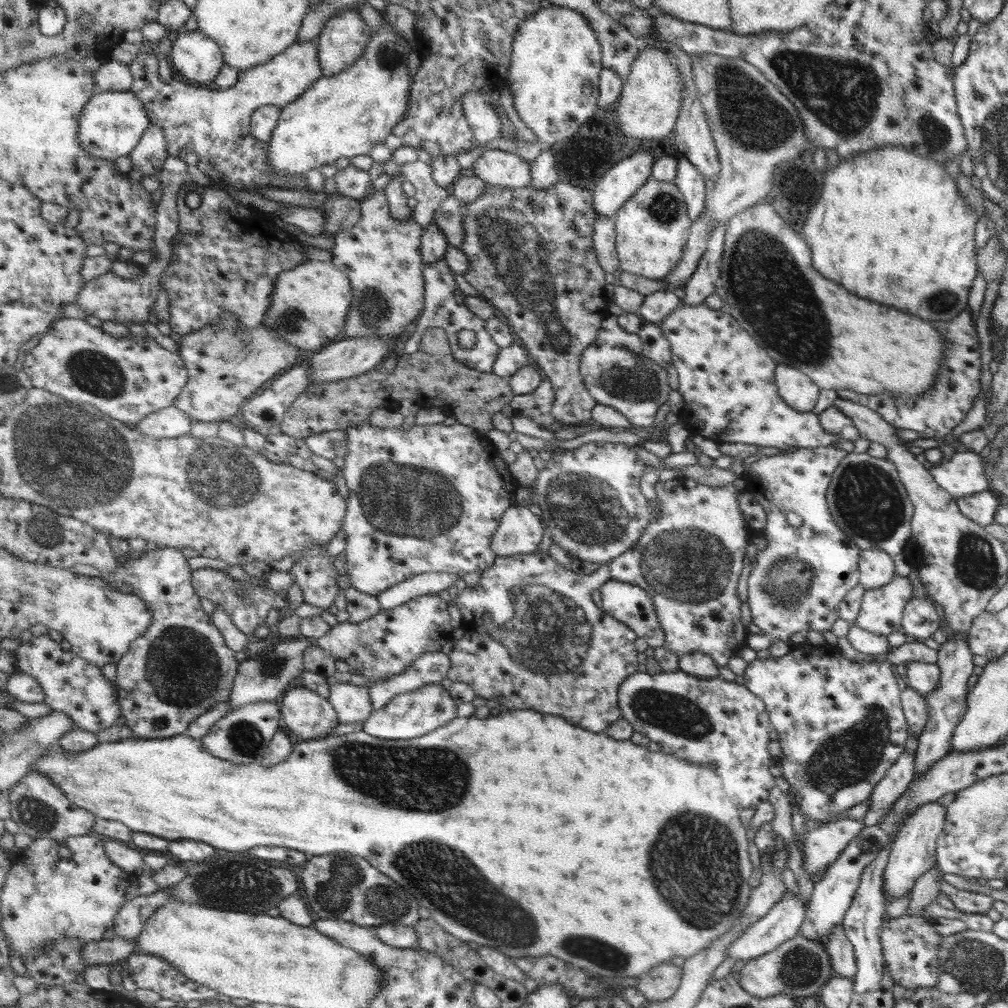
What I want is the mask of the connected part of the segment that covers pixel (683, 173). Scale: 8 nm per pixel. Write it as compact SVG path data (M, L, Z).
M680 155L678 175L674 184L683 194L691 216L691 222L699 218L699 214L704 210L704 182L701 173L691 164L687 156Z

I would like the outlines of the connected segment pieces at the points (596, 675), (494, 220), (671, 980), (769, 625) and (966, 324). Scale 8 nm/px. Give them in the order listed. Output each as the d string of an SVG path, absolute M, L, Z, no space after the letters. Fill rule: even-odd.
M547 553L515 554L514 556L496 558L494 566L491 566L487 572L481 574L478 587L466 587L459 592L458 597L455 599L455 604L463 614L461 628L465 634L461 639L454 642L452 652L449 654L452 661L452 668L449 675L450 680L452 682L465 682L472 688L476 696L496 700L509 710L542 711L543 714L562 716L565 720L570 721L571 724L591 730L591 732L606 732L606 728L609 728L611 723L623 717L622 709L619 706L619 687L622 686L625 679L631 674L637 673L637 665L639 664L637 662L639 651L635 646L635 642L639 637L638 633L629 627L629 625L623 624L623 621L617 620L614 616L607 614L591 598L593 590L600 590L609 580L611 580L610 564L607 563L603 563L598 571L585 575L577 574L577 572L563 568L557 560L553 560Z
M559 182L556 186L548 190L536 190L532 187L511 189L502 187L493 187L488 185L488 192L481 196L475 202L467 203L469 212L465 214L465 242L461 244L461 248L465 254L471 259L471 270L465 272L463 277L477 288L477 292L482 299L487 299L495 308L497 308L507 318L512 331L521 339L523 346L530 353L532 362L539 367L545 378L550 379L554 385L555 401L553 401L553 418L557 422L563 422L566 427L574 427L593 422L592 414L594 408L598 406L598 400L591 396L589 389L583 381L583 373L581 372L581 364L583 352L591 346L600 336L600 332L604 325L604 320L608 319L612 312L610 310L611 298L607 297L604 291L605 269L599 264L598 252L595 250L594 234L595 225L598 219L597 209L595 209L594 192L579 188L574 184L565 184Z
M671 962L650 968L638 977L636 987L643 992L648 1000L659 1003L671 998L681 986L684 968Z
M833 446L802 448L771 456L761 455L749 464L749 470L740 476L745 481L745 491L762 506L766 516L766 524L758 531L758 535L765 540L765 547L755 552L755 562L745 580L750 621L763 634L747 638L749 650L767 649L774 640L787 641L795 632L805 634L809 630L830 630L831 624L838 618L839 602L848 591L859 585L859 548L835 525L825 502L831 474L845 455L845 451ZM787 512L793 512L801 518L799 528L792 528L787 524Z
M968 310L949 319L949 322L931 322L933 328L943 336L945 351L941 355L939 367L935 371L931 387L919 395L867 395L857 393L851 389L835 389L836 396L843 400L850 400L862 404L865 408L875 411L885 423L895 428L913 430L919 438L941 438L948 436L965 414L969 412L975 397L980 391L979 387L979 339L975 331L976 325Z

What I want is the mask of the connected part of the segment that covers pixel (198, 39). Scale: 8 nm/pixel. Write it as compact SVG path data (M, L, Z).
M199 30L179 33L169 55L175 69L195 85L213 85L226 64L217 41Z

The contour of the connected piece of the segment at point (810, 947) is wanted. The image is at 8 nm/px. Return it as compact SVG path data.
M798 934L791 940L779 944L775 950L749 958L739 972L739 984L755 998L767 998L783 994L796 1002L807 997L816 997L819 989L829 978L836 975L829 963L822 941L812 941Z

